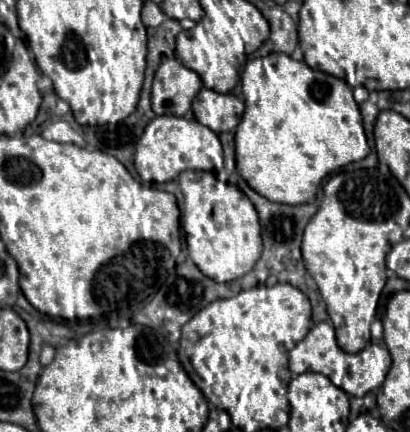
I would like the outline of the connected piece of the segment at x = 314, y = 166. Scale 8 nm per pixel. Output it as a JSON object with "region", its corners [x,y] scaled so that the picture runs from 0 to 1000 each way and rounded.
{"region":[[[700,125],[607,139],[588,171],[598,264],[573,301],[573,370],[602,426],[661,468],[768,468],[793,407],[900,356],[861,204]]]}

